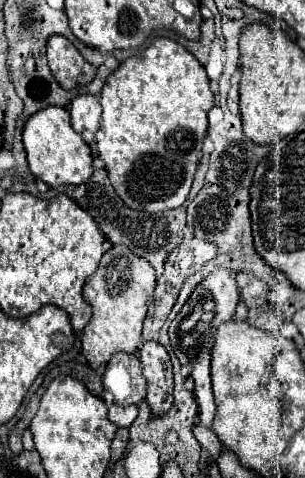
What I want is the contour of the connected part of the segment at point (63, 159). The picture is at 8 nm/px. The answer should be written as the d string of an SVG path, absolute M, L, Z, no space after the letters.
M46 107L34 113L24 127L22 133L28 165L34 177L44 181L48 187L60 185L80 185L94 173L92 169L92 153L86 141L72 129L70 113L62 107Z

